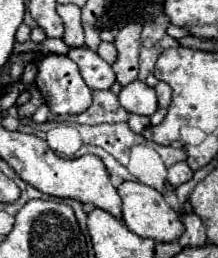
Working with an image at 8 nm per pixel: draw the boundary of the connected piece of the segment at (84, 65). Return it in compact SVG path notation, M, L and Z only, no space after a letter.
M71 48L67 55L78 65L80 75L86 81L86 85L90 89L110 89L112 83L116 81L112 67L97 52L82 49L79 53L75 53L77 49Z

